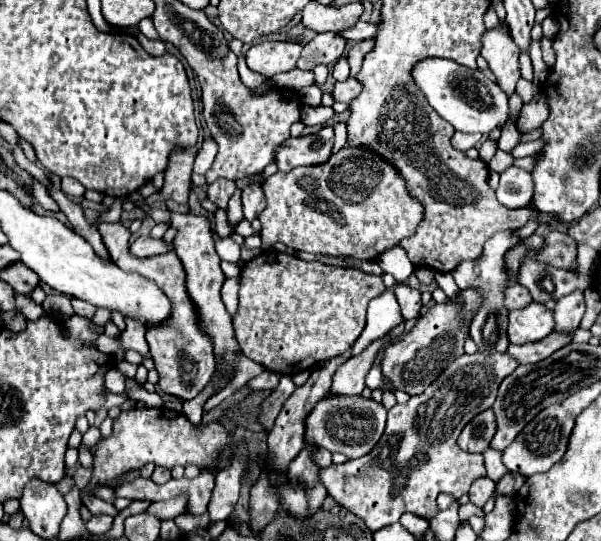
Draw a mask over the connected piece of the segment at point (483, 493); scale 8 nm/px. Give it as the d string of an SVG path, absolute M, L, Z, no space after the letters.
M488 477L486 479L478 479L472 483L470 487L470 501L476 505L476 507L484 507L484 503L494 495L494 481L490 481Z

